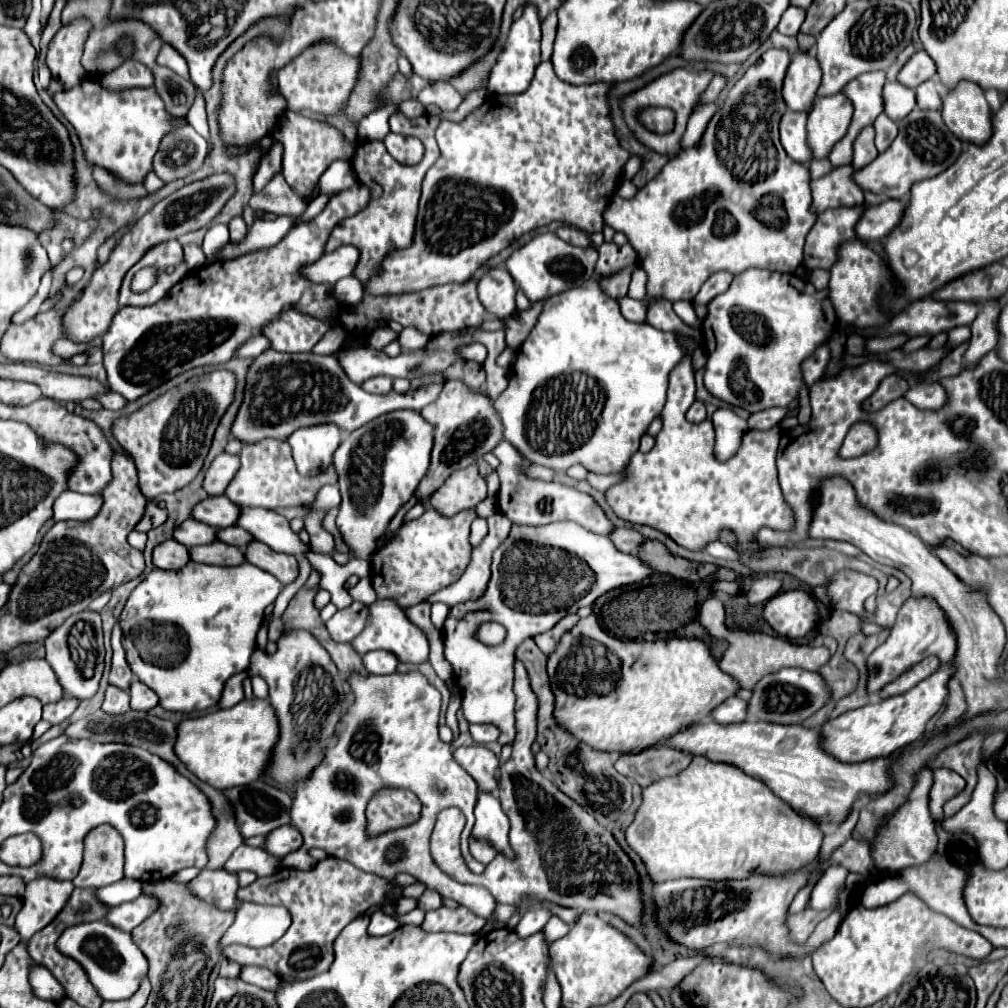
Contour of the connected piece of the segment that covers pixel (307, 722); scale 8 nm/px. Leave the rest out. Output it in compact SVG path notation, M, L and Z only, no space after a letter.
M286 628L280 634L278 650L272 656L256 648L248 666L248 676L262 676L268 682L270 704L280 720L280 744L276 744L276 756L272 756L268 774L280 784L306 778L322 760L326 742L334 734L340 714L346 710L346 706L340 706L346 698L344 678L326 648L310 632L298 628Z

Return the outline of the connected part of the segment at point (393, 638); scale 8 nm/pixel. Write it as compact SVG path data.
M376 600L368 606L368 618L366 618L366 628L352 640L354 648L360 654L366 654L370 650L390 650L398 656L400 662L414 662L420 664L428 660L428 638L418 638L416 636L416 626L410 622L406 616L404 608L396 600Z

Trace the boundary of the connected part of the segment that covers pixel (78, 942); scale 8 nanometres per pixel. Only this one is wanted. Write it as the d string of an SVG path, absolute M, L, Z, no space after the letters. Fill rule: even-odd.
M104 920L84 922L66 928L58 940L58 948L66 956L78 960L84 970L88 970L94 988L104 1000L126 1000L134 996L144 976L148 976L148 960L142 954L142 950L134 944L132 936L116 926L106 924Z

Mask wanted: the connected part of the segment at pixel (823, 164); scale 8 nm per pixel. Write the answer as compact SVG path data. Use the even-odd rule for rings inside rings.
M816 160L816 164L808 164L808 168L810 168L812 178L822 178L822 176L826 176L826 174L832 172L830 160L820 160L820 162Z

